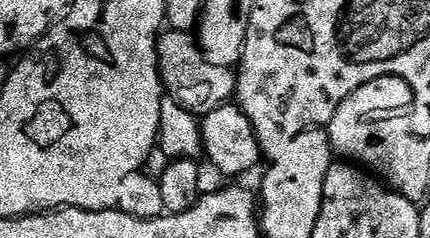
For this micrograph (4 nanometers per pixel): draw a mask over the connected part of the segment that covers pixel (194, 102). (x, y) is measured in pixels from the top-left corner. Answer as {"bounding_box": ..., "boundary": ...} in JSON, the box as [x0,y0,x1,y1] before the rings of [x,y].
{"bounding_box":[157,30,236,116],"boundary":[[[164,30],[159,36],[157,57],[159,75],[163,78],[166,94],[195,112],[196,116],[205,116],[221,104],[232,102],[236,98],[236,72],[230,67],[213,65],[213,61],[209,61],[199,48],[199,40],[192,32]]]}

